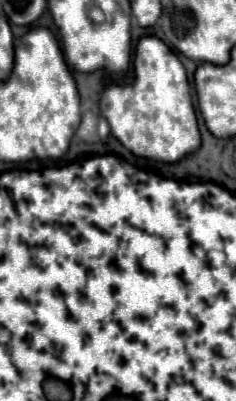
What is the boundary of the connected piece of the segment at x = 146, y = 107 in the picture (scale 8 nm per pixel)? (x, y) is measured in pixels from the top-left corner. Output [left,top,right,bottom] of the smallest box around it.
[100,36,200,162]

